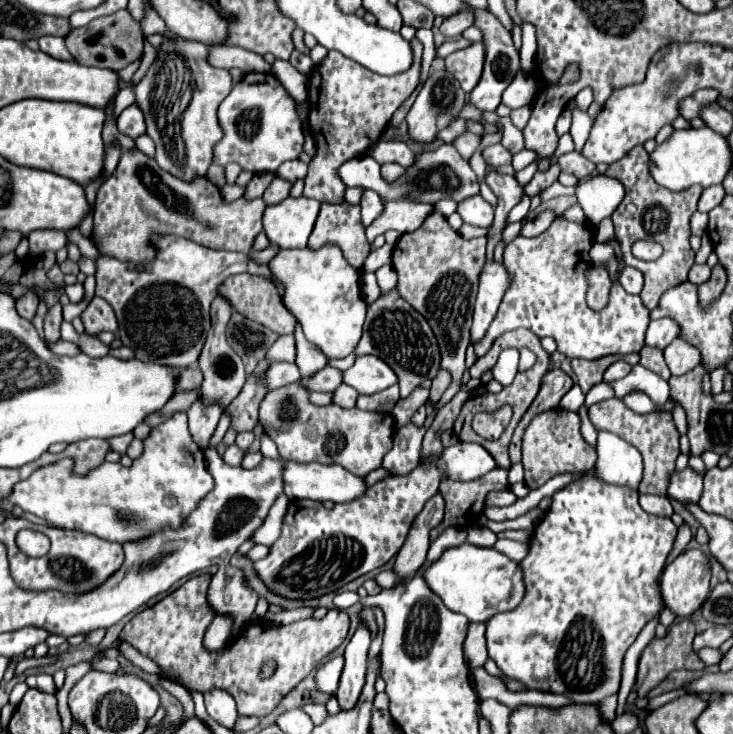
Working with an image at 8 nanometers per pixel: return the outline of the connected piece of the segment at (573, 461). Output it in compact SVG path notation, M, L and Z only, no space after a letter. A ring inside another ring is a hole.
M554 408L538 414L526 428L522 440L522 464L526 470L526 486L530 490L540 488L550 478L566 472L588 472L596 464L596 452L580 436L580 416L578 412Z

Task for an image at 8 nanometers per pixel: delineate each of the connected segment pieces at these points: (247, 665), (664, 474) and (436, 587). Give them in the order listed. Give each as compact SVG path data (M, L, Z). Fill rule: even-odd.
M194 576L178 590L148 610L138 612L120 632L118 640L126 640L142 654L156 660L168 674L178 676L186 688L206 692L212 688L226 688L238 704L240 716L266 716L280 700L304 680L332 650L336 650L348 634L348 614L342 610L328 610L322 620L306 618L278 630L264 630L262 624L250 624L224 650L206 652L202 646L204 632L214 620L206 602L210 576ZM266 660L276 660L278 670L272 678L262 680L260 668Z
M610 398L610 400L604 400L604 402L590 406L588 414L590 414L590 420L596 426L596 430L606 430L606 432L612 432L616 436L622 436L626 442L630 442L632 446L636 446L640 450L640 454L644 458L644 476L642 476L642 482L638 486L638 492L666 496L676 458L680 454L680 448L678 448L680 434L674 426L672 414L668 414L668 412L636 414L618 398Z
M468 542L444 550L442 556L438 560L434 560L422 572L422 578L426 580L428 588L442 598L442 602L448 610L452 610L456 614L464 614L470 622L486 622L488 618L492 618L498 612L508 612L508 610L516 608L516 604L520 604L520 600L524 596L524 582L520 578L520 566L516 562L512 562L508 556L500 554L494 548L480 548L480 546L474 546Z

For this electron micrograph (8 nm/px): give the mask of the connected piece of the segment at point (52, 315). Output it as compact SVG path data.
M56 302L48 308L44 316L44 338L46 342L56 342L60 338L60 324L62 324L62 306Z

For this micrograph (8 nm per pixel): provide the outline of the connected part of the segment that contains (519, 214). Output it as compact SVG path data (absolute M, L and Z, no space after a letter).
M524 194L521 202L519 202L509 213L507 224L520 222L527 214L531 204L531 199L527 194Z

